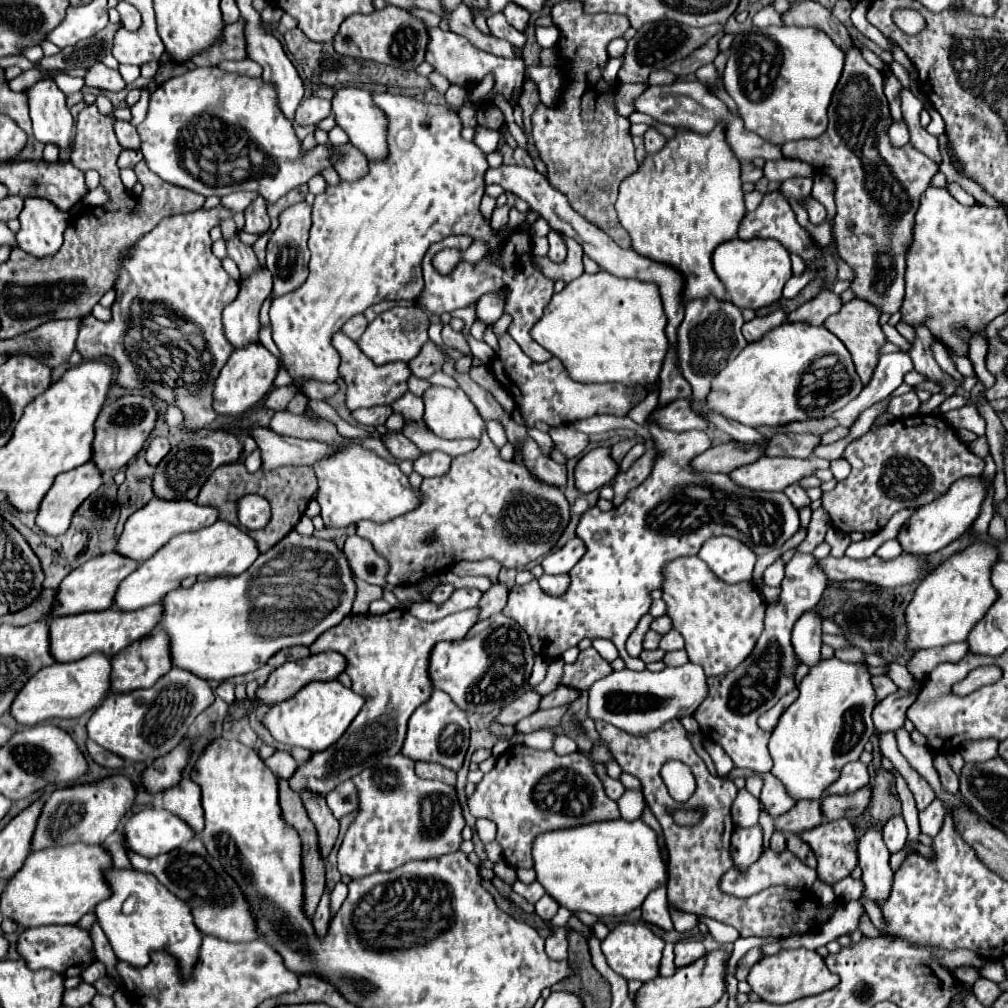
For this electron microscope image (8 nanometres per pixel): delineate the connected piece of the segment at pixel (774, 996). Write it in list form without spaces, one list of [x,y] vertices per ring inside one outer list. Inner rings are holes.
[[[799,948],[799,950],[781,950],[775,956],[767,956],[761,962],[757,962],[751,972],[747,982],[751,984],[753,992],[757,992],[761,996],[761,1000],[769,1002],[769,1004],[787,1004],[805,996],[813,996],[813,994],[821,994],[833,986],[839,984],[839,976],[829,972],[829,968],[825,966],[823,958],[817,952]]]

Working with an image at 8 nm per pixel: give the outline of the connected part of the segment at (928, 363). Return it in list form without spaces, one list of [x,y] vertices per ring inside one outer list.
[[[915,324],[913,328],[915,328],[915,340],[911,342],[909,356],[911,356],[913,364],[915,364],[915,370],[925,374],[931,380],[939,380],[941,386],[943,386],[943,392],[947,396],[951,396],[955,392],[955,382],[953,382],[953,378],[949,374],[945,374],[937,366],[937,362],[933,358],[933,352],[931,352],[931,344],[935,342],[935,336],[931,334],[931,330],[925,324]]]

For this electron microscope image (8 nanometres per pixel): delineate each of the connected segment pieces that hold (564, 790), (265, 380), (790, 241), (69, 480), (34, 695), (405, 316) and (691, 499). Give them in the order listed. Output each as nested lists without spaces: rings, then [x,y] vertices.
[[[523,744],[507,748],[497,758],[495,768],[489,774],[485,774],[483,780],[475,786],[475,792],[467,798],[467,804],[473,816],[483,816],[497,824],[497,842],[503,848],[505,862],[513,868],[531,868],[533,864],[531,842],[541,832],[619,818],[617,802],[605,796],[605,790],[601,788],[601,780],[597,780],[597,774],[593,772],[593,764],[585,754],[573,752],[567,756],[557,756],[553,750],[533,750]]]
[[[251,344],[249,348],[235,350],[227,364],[223,366],[219,378],[215,380],[215,390],[213,390],[213,410],[219,416],[237,416],[249,410],[253,404],[261,402],[265,394],[271,390],[273,380],[279,372],[277,358],[263,348],[261,344]]]
[[[779,190],[767,192],[767,194],[763,196],[759,208],[745,214],[745,218],[743,218],[743,222],[741,222],[741,228],[739,228],[739,238],[741,238],[741,240],[773,238],[773,240],[781,242],[781,244],[787,248],[789,254],[801,256],[807,270],[813,270],[813,272],[823,270],[823,250],[821,250],[821,246],[819,246],[819,244],[815,242],[815,238],[797,222],[795,212],[791,210],[789,202],[785,200],[785,196],[783,196]]]
[[[87,462],[79,468],[63,472],[57,476],[53,488],[47,492],[39,506],[37,526],[49,536],[65,532],[81,502],[99,490],[101,484],[103,472],[95,466],[95,462]]]
[[[93,652],[77,662],[51,664],[41,668],[37,676],[25,684],[13,702],[11,714],[23,726],[35,726],[49,718],[79,718],[85,712],[103,704],[111,692],[111,658],[103,652]]]
[[[397,306],[397,308],[391,308],[391,310],[383,312],[383,314],[379,314],[367,326],[367,330],[359,338],[357,346],[375,364],[387,364],[387,362],[393,362],[393,360],[409,362],[419,354],[421,346],[429,340],[427,328],[429,328],[429,318],[419,306],[409,306],[409,308],[399,308]]]
[[[647,424],[649,434],[653,438],[653,448],[657,450],[657,460],[653,462],[653,470],[649,478],[639,484],[635,490],[627,494],[621,506],[603,512],[597,506],[589,508],[577,526],[577,536],[585,544],[583,558],[573,566],[571,570],[571,586],[567,594],[554,598],[547,596],[540,589],[537,580],[533,580],[522,586],[514,586],[509,594],[505,616],[517,620],[521,628],[529,634],[531,646],[537,656],[543,656],[547,660],[561,658],[561,654],[577,646],[583,638],[607,638],[615,644],[619,650],[619,656],[625,660],[625,666],[629,670],[645,670],[645,664],[639,658],[631,658],[625,652],[625,640],[637,626],[639,618],[649,612],[651,596],[649,592],[661,586],[661,568],[679,556],[693,556],[701,550],[703,542],[713,536],[733,536],[747,544],[757,556],[781,548],[783,542],[787,542],[799,528],[799,514],[789,504],[789,498],[783,492],[755,492],[749,488],[741,488],[735,484],[729,474],[713,474],[713,472],[699,472],[691,468],[691,460],[699,454],[703,454],[711,440],[705,432],[665,432],[657,424]]]

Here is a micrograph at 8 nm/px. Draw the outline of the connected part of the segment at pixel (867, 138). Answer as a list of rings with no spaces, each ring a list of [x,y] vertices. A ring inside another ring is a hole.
[[[845,50],[845,68],[837,90],[829,106],[829,126],[823,136],[813,140],[797,140],[781,146],[785,158],[795,158],[809,162],[817,172],[829,174],[835,182],[835,204],[837,216],[833,226],[833,240],[837,244],[839,256],[853,268],[855,280],[851,290],[857,298],[865,298],[875,304],[881,312],[895,314],[901,308],[905,296],[905,254],[913,242],[915,212],[919,208],[919,196],[929,188],[933,174],[939,170],[925,154],[917,152],[911,144],[903,148],[893,148],[885,134],[885,114],[889,114],[889,104],[883,94],[883,72],[867,64],[861,50]]]

